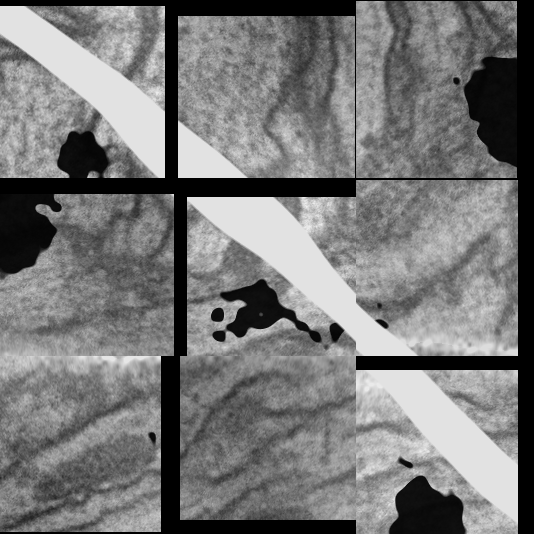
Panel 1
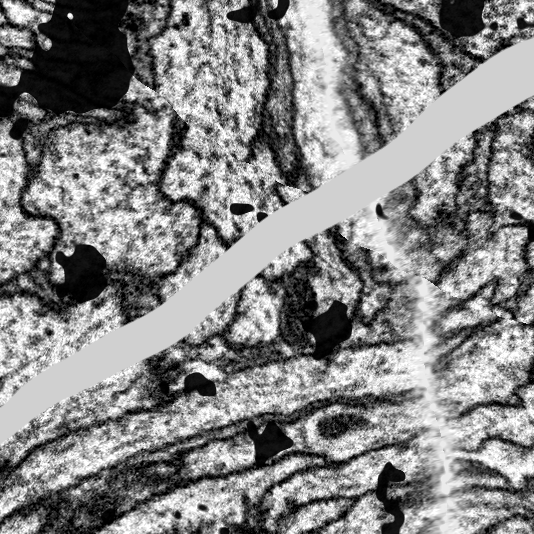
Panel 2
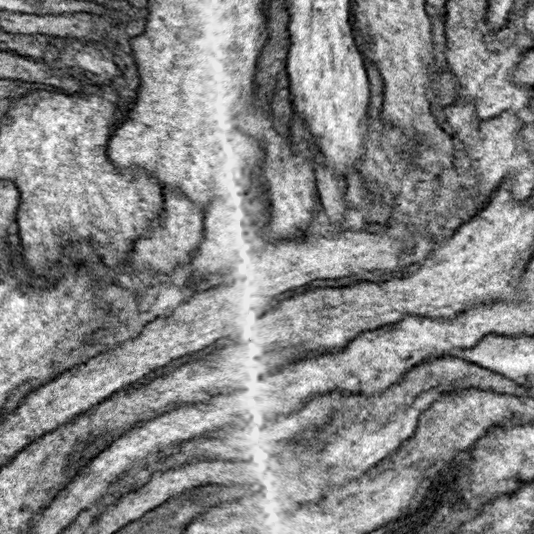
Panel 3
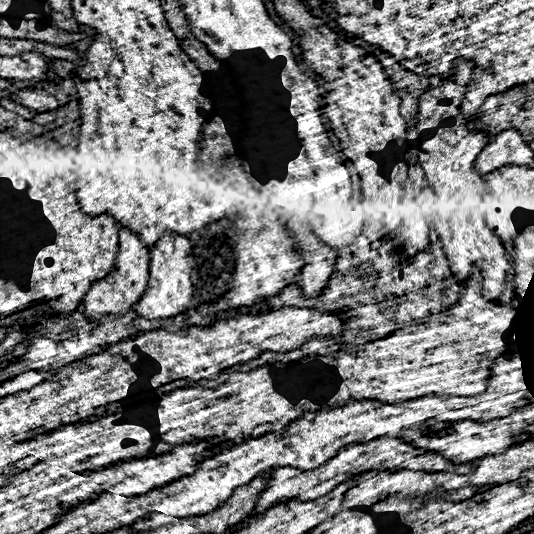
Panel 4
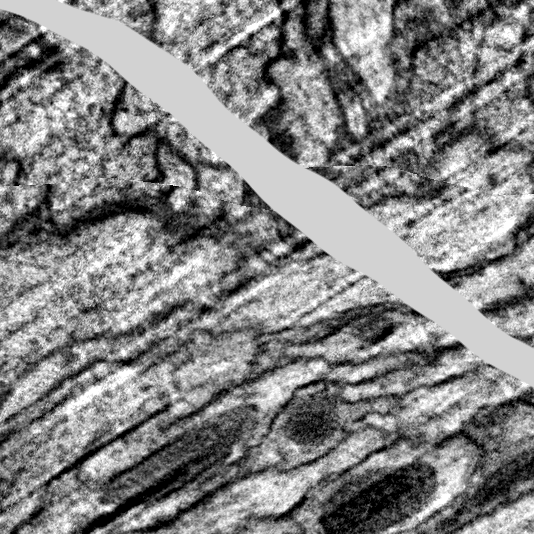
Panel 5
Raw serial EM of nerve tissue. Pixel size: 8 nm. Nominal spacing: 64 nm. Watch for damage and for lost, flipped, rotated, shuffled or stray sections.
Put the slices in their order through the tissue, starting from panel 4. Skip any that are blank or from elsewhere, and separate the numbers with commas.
4, 3, 2, 1, 5

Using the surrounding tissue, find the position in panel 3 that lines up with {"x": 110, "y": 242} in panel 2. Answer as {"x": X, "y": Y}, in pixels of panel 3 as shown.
{"x": 69, "y": 197}

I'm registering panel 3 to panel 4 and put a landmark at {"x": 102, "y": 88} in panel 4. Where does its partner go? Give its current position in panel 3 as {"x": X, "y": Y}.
{"x": 167, "y": 58}

